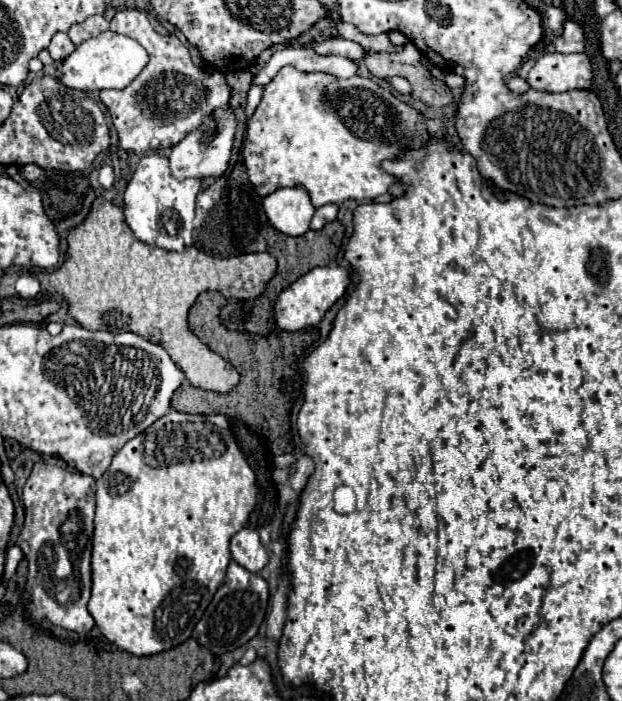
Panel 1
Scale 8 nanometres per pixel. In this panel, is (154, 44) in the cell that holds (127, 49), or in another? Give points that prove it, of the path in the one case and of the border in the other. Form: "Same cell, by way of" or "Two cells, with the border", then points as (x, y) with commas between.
Two cells, with the border (100, 91), (104, 89), (122, 90), (126, 88), (147, 67), (149, 61), (148, 52), (139, 42), (129, 38), (129, 36), (111, 32), (110, 30)

